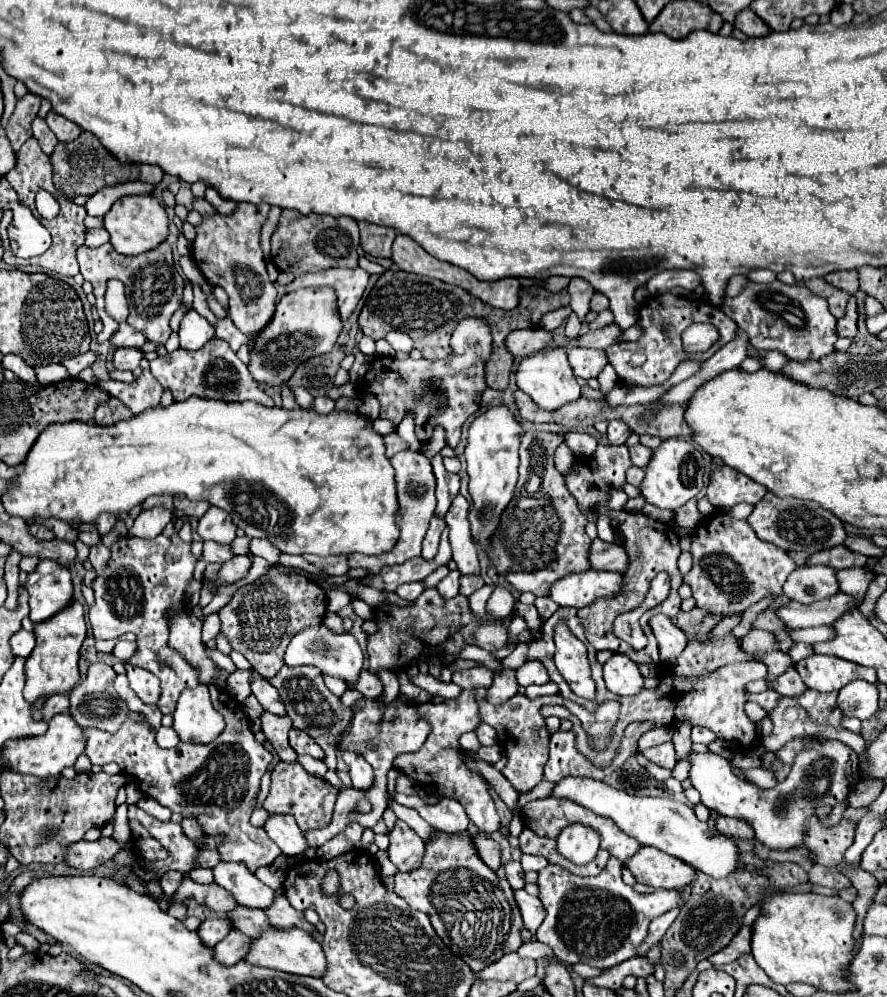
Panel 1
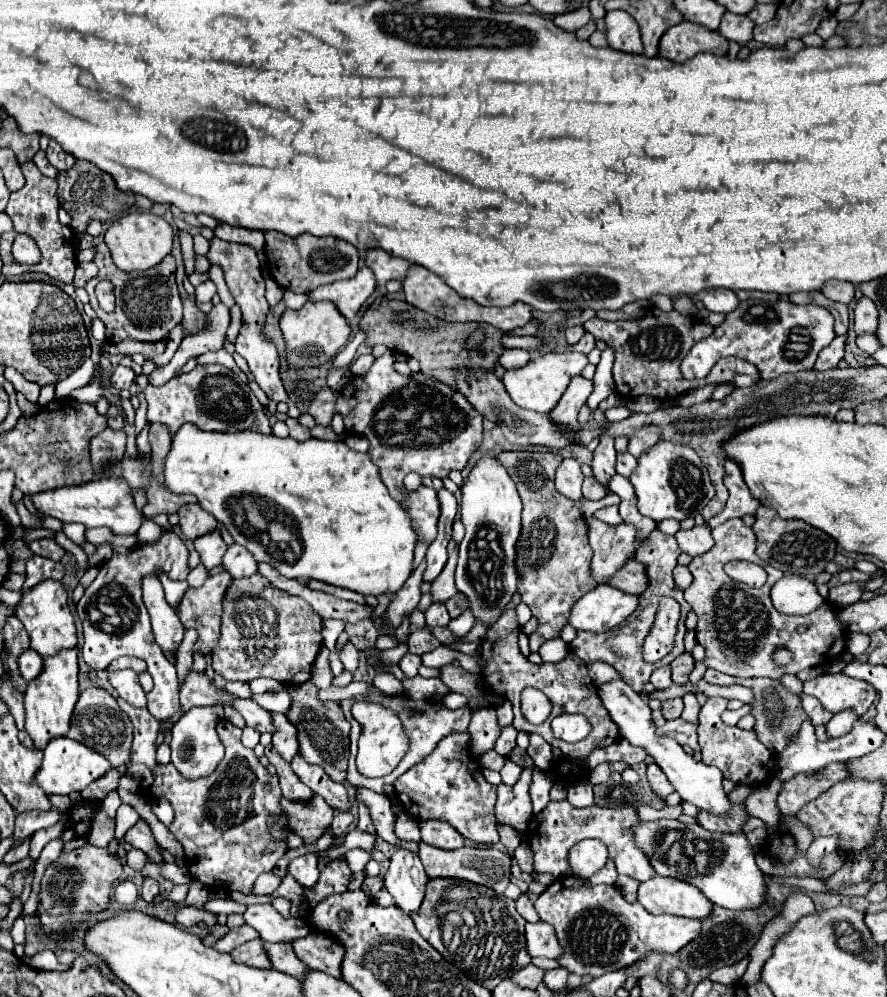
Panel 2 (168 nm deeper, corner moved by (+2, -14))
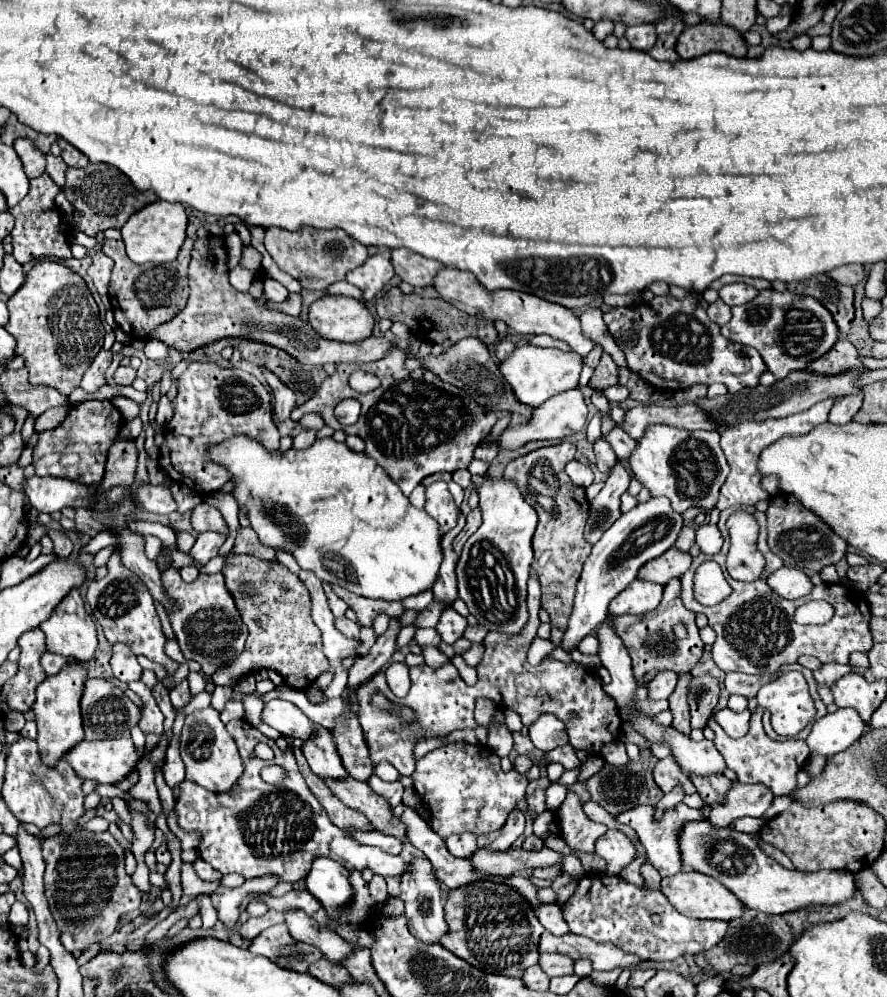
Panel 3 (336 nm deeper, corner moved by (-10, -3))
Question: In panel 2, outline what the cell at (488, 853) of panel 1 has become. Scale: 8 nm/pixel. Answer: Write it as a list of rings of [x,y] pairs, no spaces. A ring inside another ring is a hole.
[[[419,842],[419,858],[425,866],[425,872],[429,872],[429,878],[467,880],[467,882],[475,882],[481,886],[489,886],[499,894],[509,886],[511,856],[493,848],[467,848],[465,846],[459,850],[441,850],[441,848],[433,848],[429,844]]]

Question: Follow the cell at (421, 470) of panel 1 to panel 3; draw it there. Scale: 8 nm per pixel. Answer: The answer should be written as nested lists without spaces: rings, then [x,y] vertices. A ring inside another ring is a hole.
[[[435,481],[427,487],[427,505],[425,511],[439,523],[441,533],[445,535],[457,523],[457,507],[453,503],[453,495],[445,481]]]

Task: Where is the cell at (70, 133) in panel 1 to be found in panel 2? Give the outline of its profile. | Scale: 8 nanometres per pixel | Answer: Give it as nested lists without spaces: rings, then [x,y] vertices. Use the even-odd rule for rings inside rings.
[[[49,142],[49,148],[47,148],[47,158],[49,162],[59,170],[59,172],[67,172],[69,168],[73,168],[75,164],[75,158],[67,152],[63,152],[63,148],[57,144],[57,142]]]

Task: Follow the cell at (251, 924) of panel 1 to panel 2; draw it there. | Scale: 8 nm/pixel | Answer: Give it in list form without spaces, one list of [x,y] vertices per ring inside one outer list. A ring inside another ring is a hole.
[[[265,942],[265,950],[267,950],[275,970],[279,970],[283,974],[289,974],[289,976],[293,976],[297,980],[303,980],[309,974],[309,966],[303,964],[295,956],[295,952],[293,952],[293,948],[289,944],[267,944]]]

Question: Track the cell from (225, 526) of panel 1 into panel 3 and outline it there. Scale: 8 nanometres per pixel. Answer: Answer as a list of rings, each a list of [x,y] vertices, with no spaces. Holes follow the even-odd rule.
[[[215,531],[199,533],[197,541],[195,541],[193,549],[191,549],[191,557],[205,565],[209,559],[213,559],[219,553],[219,549],[225,543],[225,539],[227,537],[223,533],[215,533]]]

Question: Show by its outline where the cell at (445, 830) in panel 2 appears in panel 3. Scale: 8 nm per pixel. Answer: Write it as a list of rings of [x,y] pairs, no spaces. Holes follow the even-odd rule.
[[[453,833],[445,839],[445,845],[447,845],[449,853],[455,857],[469,857],[469,853],[473,853],[473,849],[477,849],[477,841],[475,841],[473,833],[459,833],[459,835]]]

